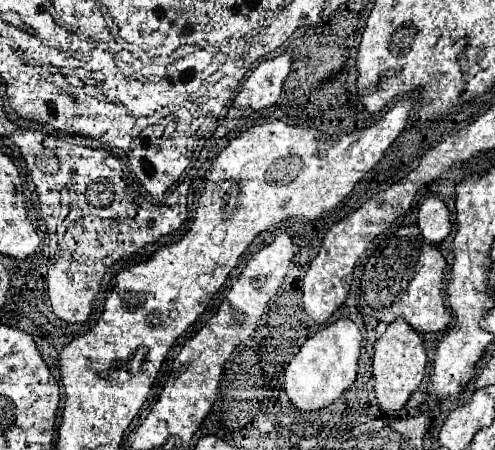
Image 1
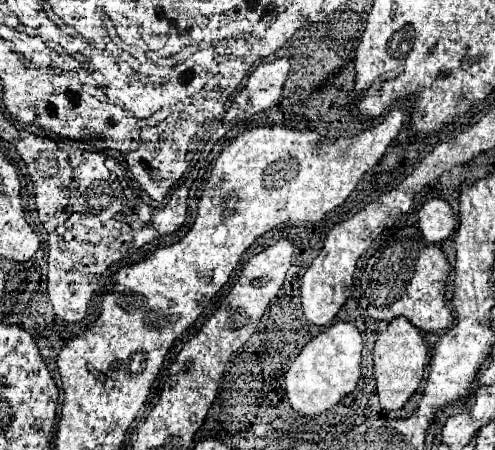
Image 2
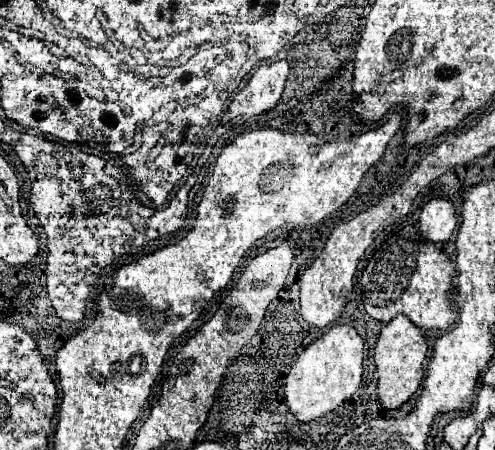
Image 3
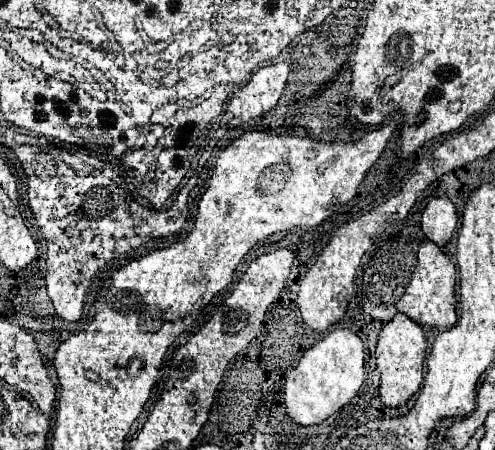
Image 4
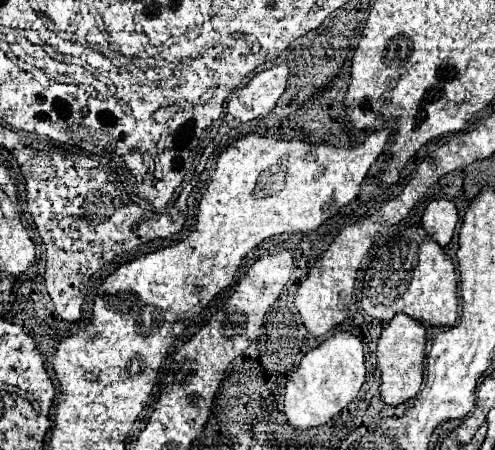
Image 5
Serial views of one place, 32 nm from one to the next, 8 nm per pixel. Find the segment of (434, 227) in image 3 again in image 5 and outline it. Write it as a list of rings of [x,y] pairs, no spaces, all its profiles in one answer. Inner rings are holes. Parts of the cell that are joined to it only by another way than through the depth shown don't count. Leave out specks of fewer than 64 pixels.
[[[438,198],[438,200],[432,200],[426,210],[424,210],[424,216],[422,216],[422,228],[426,230],[428,236],[432,236],[434,242],[438,242],[440,246],[448,244],[450,238],[454,236],[454,230],[456,230],[456,206],[454,202],[450,200],[444,200],[444,198]]]

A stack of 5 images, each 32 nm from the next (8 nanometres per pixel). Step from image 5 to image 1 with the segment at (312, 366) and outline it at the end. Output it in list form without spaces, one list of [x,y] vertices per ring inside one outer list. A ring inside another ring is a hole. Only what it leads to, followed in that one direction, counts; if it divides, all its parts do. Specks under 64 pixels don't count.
[[[348,316],[338,318],[330,326],[322,326],[306,342],[302,342],[284,372],[284,390],[292,404],[302,412],[312,412],[326,408],[332,400],[336,400],[336,396],[348,390],[356,378],[360,342],[362,334]]]

